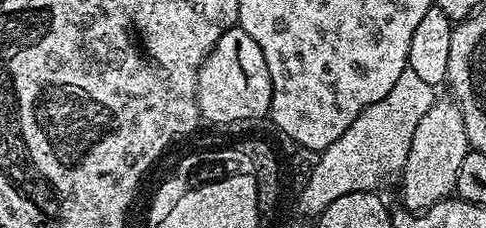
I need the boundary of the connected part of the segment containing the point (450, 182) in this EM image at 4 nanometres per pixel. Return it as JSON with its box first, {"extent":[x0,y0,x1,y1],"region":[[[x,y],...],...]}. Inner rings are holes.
{"extent":[399,99,470,211],"region":[[[437,99],[422,115],[418,127],[414,131],[414,139],[410,139],[410,151],[406,155],[406,163],[399,174],[400,197],[403,208],[409,211],[423,211],[434,207],[434,203],[444,201],[453,196],[456,188],[458,167],[462,167],[462,159],[470,152],[466,123],[462,119],[462,111],[455,100]]]}

